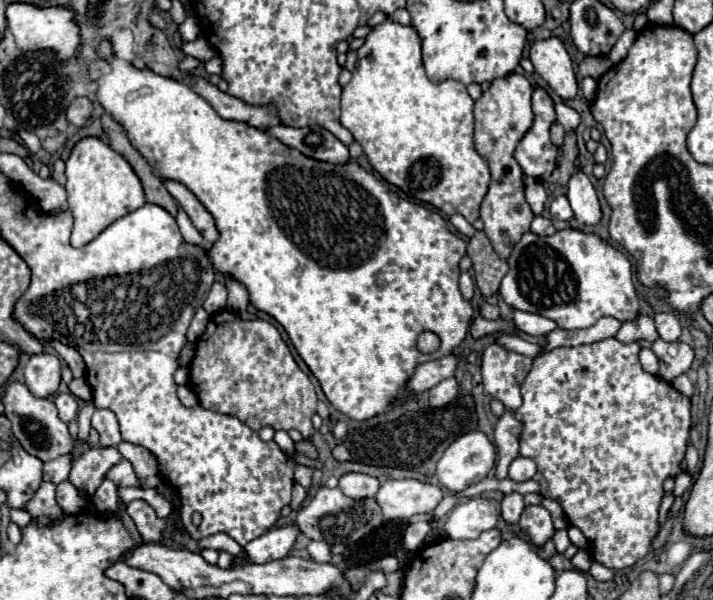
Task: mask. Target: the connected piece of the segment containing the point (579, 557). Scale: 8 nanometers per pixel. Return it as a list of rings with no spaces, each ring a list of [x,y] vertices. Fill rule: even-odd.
[[[579,550],[579,552],[571,558],[571,562],[573,562],[573,566],[575,566],[577,570],[587,572],[589,566],[591,566],[591,554],[589,554],[589,550]]]

